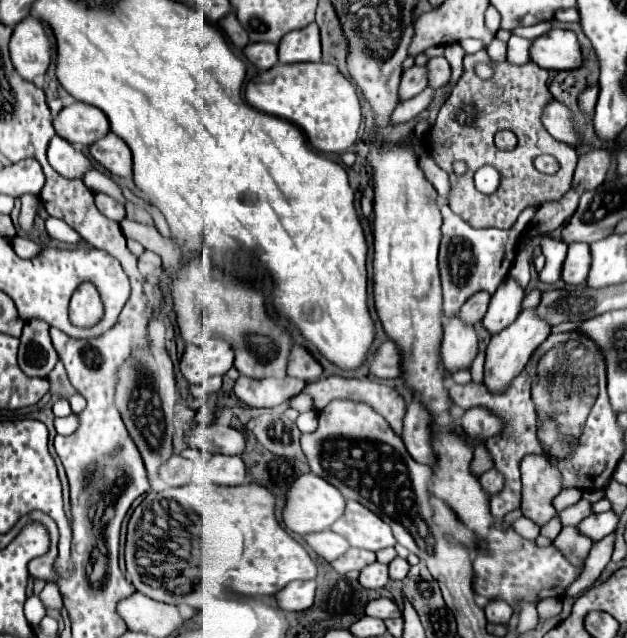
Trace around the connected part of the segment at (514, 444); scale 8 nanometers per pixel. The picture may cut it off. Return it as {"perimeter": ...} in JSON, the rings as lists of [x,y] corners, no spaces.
{"perimeter":[[[564,333],[553,334],[536,349],[530,358],[528,364],[520,373],[516,375],[508,389],[502,391],[502,393],[492,393],[490,389],[486,389],[484,383],[466,383],[466,385],[458,385],[458,383],[452,383],[450,385],[450,399],[454,401],[454,405],[458,405],[462,411],[474,407],[474,405],[484,405],[486,409],[494,411],[496,415],[500,415],[504,421],[506,421],[506,429],[496,435],[496,437],[490,437],[484,441],[484,447],[488,451],[488,455],[492,457],[492,463],[494,463],[494,469],[498,473],[504,475],[504,489],[496,495],[490,495],[490,513],[496,517],[496,519],[502,519],[506,513],[514,511],[520,507],[520,499],[522,499],[522,483],[520,483],[520,471],[518,471],[518,465],[522,461],[524,455],[528,453],[544,453],[542,447],[540,447],[540,441],[538,441],[538,415],[536,415],[536,409],[534,409],[534,403],[532,403],[531,387],[532,381],[536,378],[536,368],[538,361],[543,355],[545,355],[554,345],[562,343],[564,341]]]}

